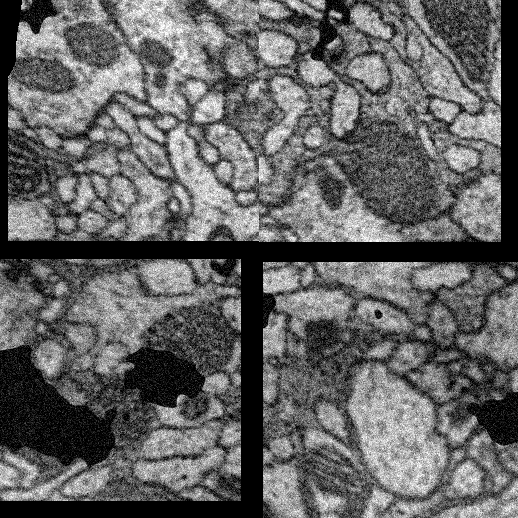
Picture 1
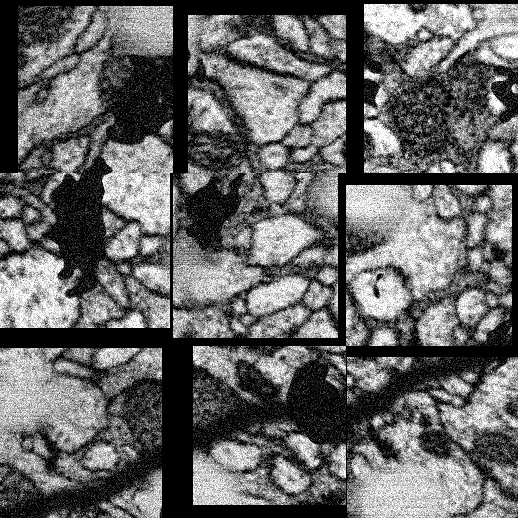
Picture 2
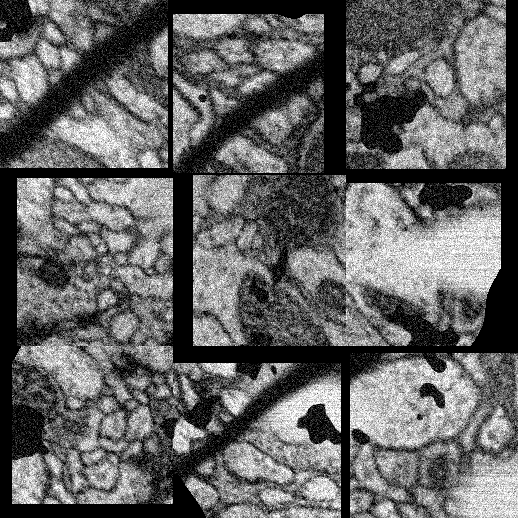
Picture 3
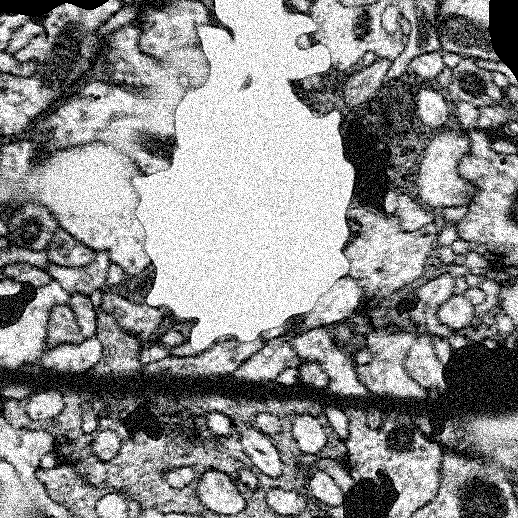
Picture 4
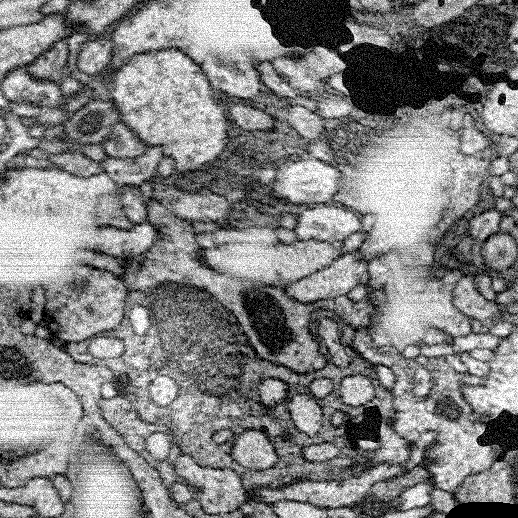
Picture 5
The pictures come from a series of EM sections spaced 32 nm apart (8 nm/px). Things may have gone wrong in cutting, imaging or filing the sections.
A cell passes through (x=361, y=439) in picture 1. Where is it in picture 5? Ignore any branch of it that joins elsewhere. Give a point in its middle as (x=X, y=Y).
(x=163, y=95)

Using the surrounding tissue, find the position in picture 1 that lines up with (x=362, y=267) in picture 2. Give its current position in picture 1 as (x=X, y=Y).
(x=191, y=296)

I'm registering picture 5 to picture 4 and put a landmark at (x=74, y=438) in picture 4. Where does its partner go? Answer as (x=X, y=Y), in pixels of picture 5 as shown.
(x=136, y=375)

